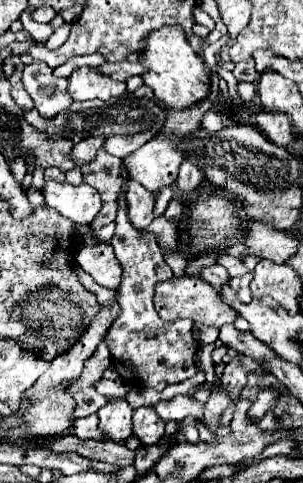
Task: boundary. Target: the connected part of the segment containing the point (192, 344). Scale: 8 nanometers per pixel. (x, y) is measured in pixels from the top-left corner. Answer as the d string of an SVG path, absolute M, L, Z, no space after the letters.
M121 168L123 186L117 198L117 230L111 238L111 246L115 248L115 256L119 264L123 266L123 282L117 292L117 302L121 304L121 314L113 322L113 326L107 332L107 346L111 350L111 358L115 362L115 368L119 370L123 380L129 380L137 386L147 386L153 390L163 390L169 384L183 382L185 378L191 378L197 374L195 358L199 344L193 338L193 322L191 320L179 320L167 326L157 316L157 310L153 306L153 290L155 284L161 280L167 280L173 276L171 268L167 266L161 248L157 246L157 238L149 230L137 230L129 220L129 204L125 198L125 186L131 180L127 174L127 168Z

